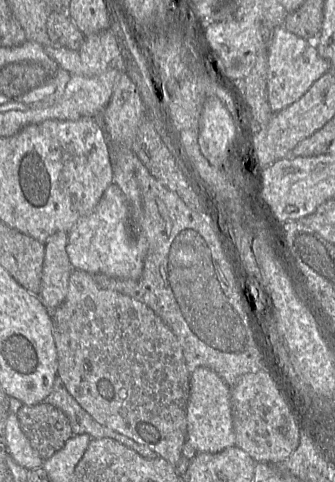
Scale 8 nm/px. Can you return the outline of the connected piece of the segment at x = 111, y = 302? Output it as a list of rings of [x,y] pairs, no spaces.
[[[76,269],[70,275],[64,302],[51,313],[51,318],[58,375],[72,397],[96,422],[147,446],[175,466],[187,440],[186,416],[191,373],[171,329],[144,303],[104,289],[95,282],[92,274]]]

